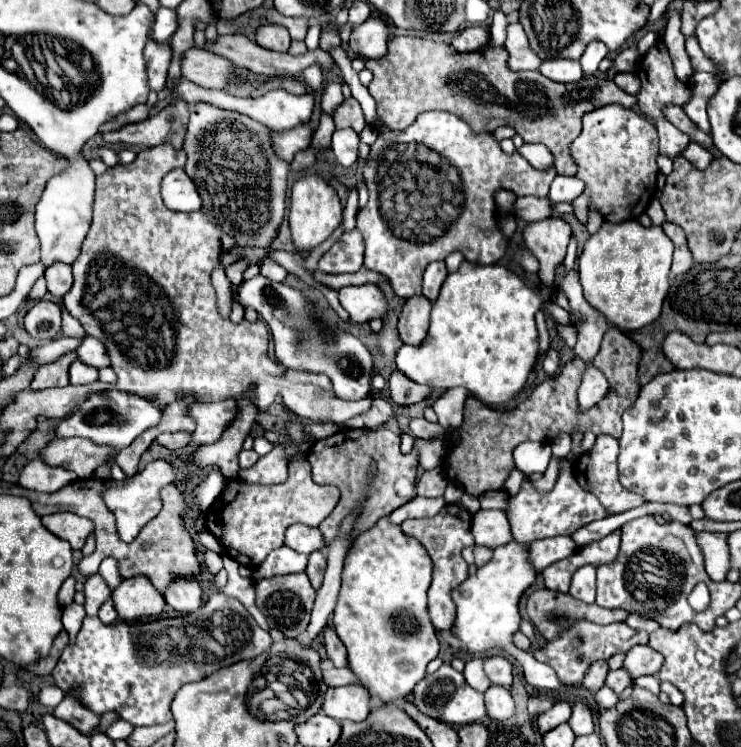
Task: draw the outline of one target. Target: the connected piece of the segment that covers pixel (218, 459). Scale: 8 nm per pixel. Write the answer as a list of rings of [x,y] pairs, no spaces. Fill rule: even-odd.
[[[239,400],[239,416],[235,418],[235,422],[223,432],[219,442],[201,446],[193,454],[191,464],[197,468],[217,465],[224,477],[237,478],[240,470],[239,452],[241,452],[243,440],[247,438],[247,434],[255,422],[255,416],[257,416],[255,404],[251,404],[249,400]]]

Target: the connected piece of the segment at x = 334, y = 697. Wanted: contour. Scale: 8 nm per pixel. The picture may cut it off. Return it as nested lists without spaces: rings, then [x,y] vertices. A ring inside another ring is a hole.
[[[365,686],[329,688],[323,698],[323,712],[335,720],[363,722],[369,710],[369,694]]]

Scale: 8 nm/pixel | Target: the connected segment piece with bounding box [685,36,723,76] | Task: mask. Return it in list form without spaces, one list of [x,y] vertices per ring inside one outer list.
[[[695,36],[686,38],[685,47],[691,59],[694,73],[703,71],[723,76],[723,72],[704,55]]]

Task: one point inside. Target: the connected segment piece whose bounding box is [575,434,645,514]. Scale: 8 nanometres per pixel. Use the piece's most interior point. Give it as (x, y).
(598, 474)

